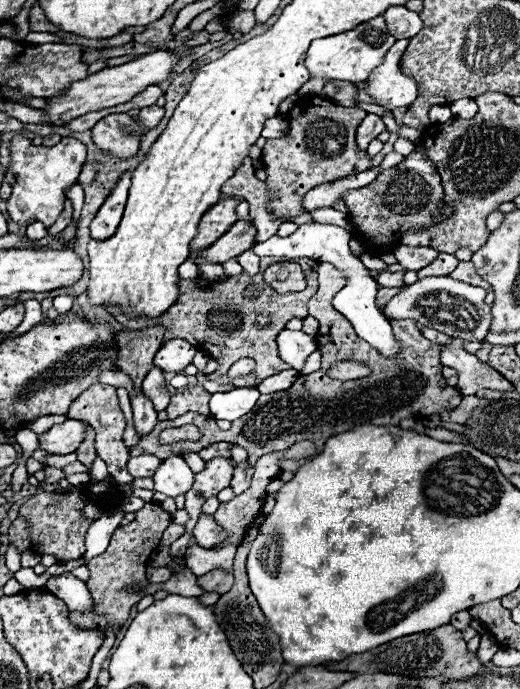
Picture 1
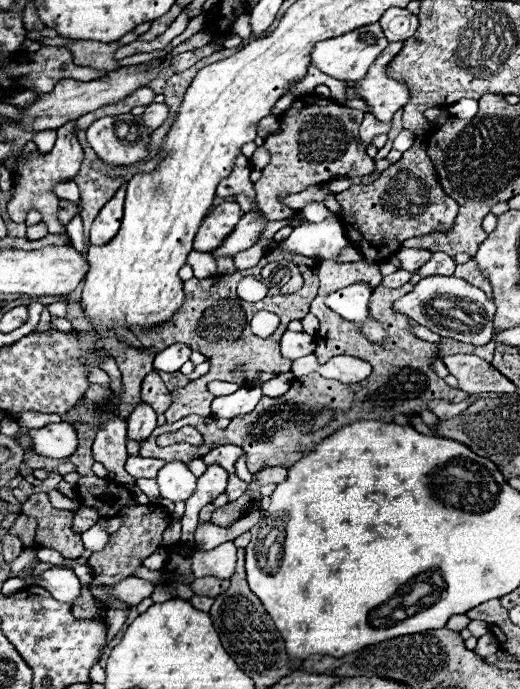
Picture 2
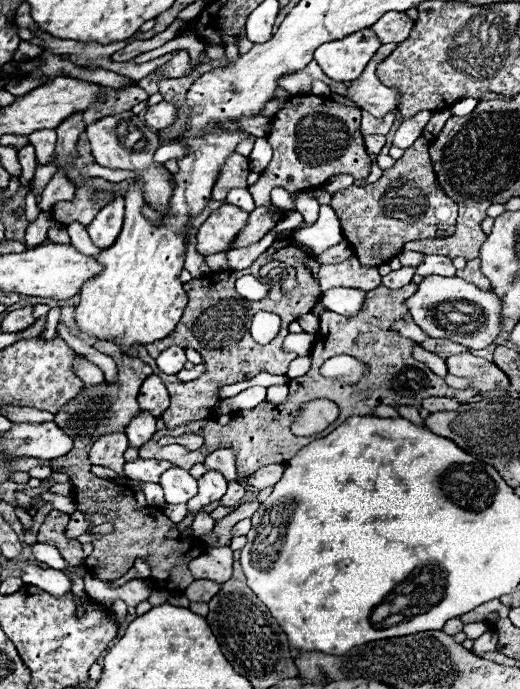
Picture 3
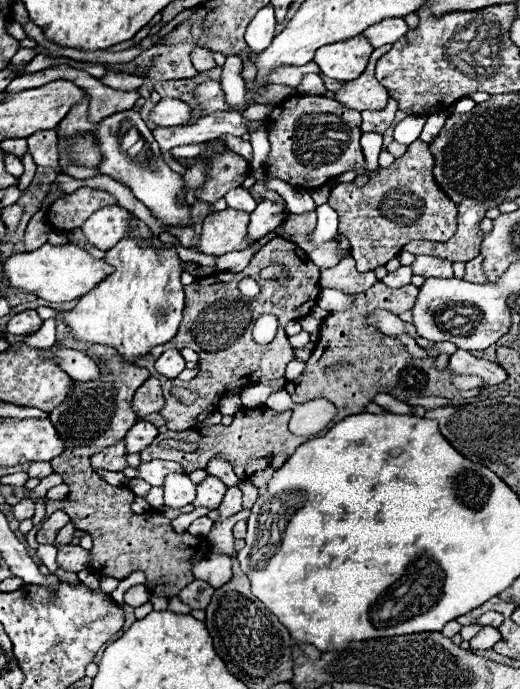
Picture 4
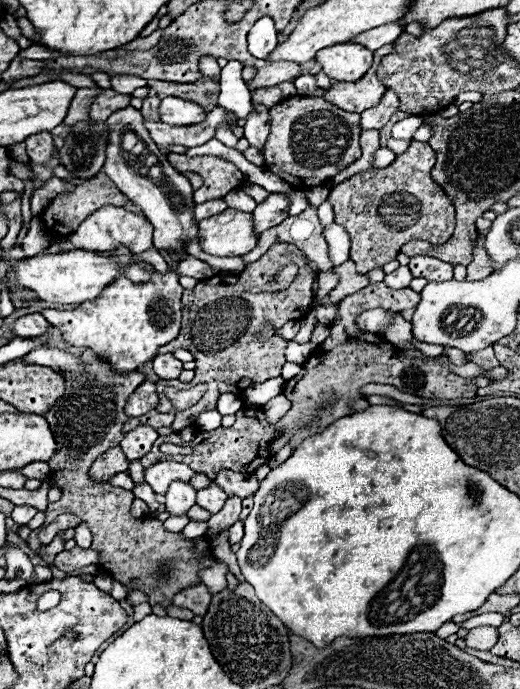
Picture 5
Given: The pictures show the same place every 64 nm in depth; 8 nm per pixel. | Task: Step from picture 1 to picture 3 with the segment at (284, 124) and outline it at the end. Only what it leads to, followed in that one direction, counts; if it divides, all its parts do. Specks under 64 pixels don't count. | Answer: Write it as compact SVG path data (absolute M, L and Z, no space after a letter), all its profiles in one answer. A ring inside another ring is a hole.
M258 116L256 120L238 120L232 124L236 128L244 128L244 132L250 132L256 138L264 138L272 130L272 118L268 116Z

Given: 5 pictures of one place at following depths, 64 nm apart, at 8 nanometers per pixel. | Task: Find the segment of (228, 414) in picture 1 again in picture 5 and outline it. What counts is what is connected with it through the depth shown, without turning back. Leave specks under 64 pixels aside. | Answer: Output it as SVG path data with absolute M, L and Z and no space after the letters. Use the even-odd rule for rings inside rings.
M272 378L272 380L266 380L254 388L246 388L242 392L242 400L248 408L258 408L262 404L266 404L270 398L278 396L284 388L284 378Z

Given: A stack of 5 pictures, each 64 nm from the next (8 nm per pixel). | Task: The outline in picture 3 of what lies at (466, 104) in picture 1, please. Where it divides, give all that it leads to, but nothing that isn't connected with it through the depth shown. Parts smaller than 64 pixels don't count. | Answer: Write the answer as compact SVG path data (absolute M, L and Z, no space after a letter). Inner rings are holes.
M464 98L464 100L456 102L456 104L452 104L450 110L452 110L452 114L456 114L456 116L468 116L468 114L474 112L476 104L478 104L478 100L474 100L474 98Z

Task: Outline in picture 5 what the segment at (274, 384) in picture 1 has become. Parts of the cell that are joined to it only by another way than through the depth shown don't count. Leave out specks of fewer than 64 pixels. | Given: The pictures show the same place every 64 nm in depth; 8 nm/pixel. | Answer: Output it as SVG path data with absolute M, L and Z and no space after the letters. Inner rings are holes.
M284 394L272 398L272 400L268 400L268 402L264 404L264 412L266 412L266 416L268 416L270 422L276 422L276 420L278 420L282 414L286 414L290 408L292 408L292 404L290 404L290 400L288 400Z

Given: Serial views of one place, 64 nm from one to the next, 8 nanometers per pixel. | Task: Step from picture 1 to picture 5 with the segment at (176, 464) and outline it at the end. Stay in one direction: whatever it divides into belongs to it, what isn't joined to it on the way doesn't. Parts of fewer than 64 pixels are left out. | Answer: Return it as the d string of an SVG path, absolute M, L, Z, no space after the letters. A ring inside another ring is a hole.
M174 480L166 492L166 512L170 516L182 516L196 502L196 490L182 480Z

